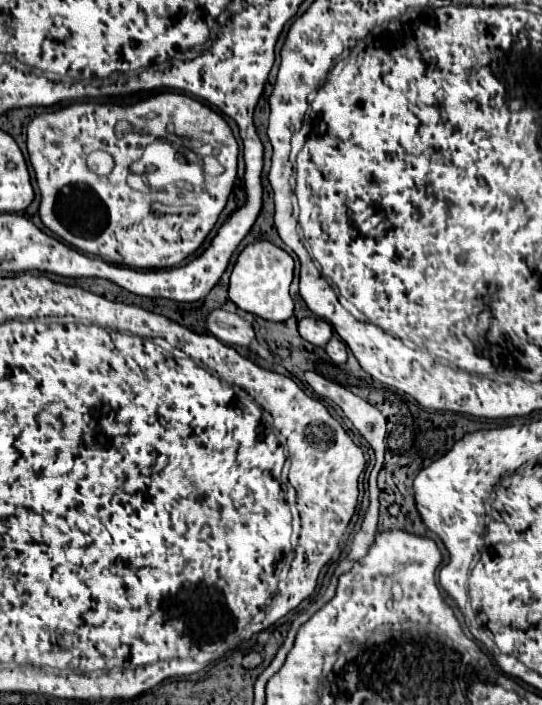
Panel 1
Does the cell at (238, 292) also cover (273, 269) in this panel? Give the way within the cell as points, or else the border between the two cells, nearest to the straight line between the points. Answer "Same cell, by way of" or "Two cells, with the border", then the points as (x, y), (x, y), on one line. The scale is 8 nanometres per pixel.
Same cell, by way of (260, 288)

